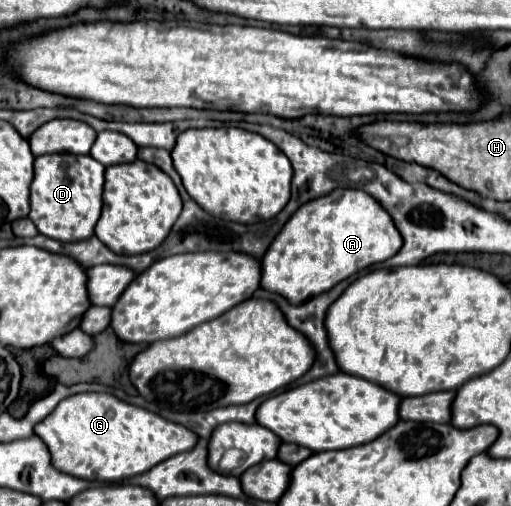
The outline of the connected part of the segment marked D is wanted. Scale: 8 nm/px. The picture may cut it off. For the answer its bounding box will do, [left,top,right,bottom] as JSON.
[29,153,105,241]

